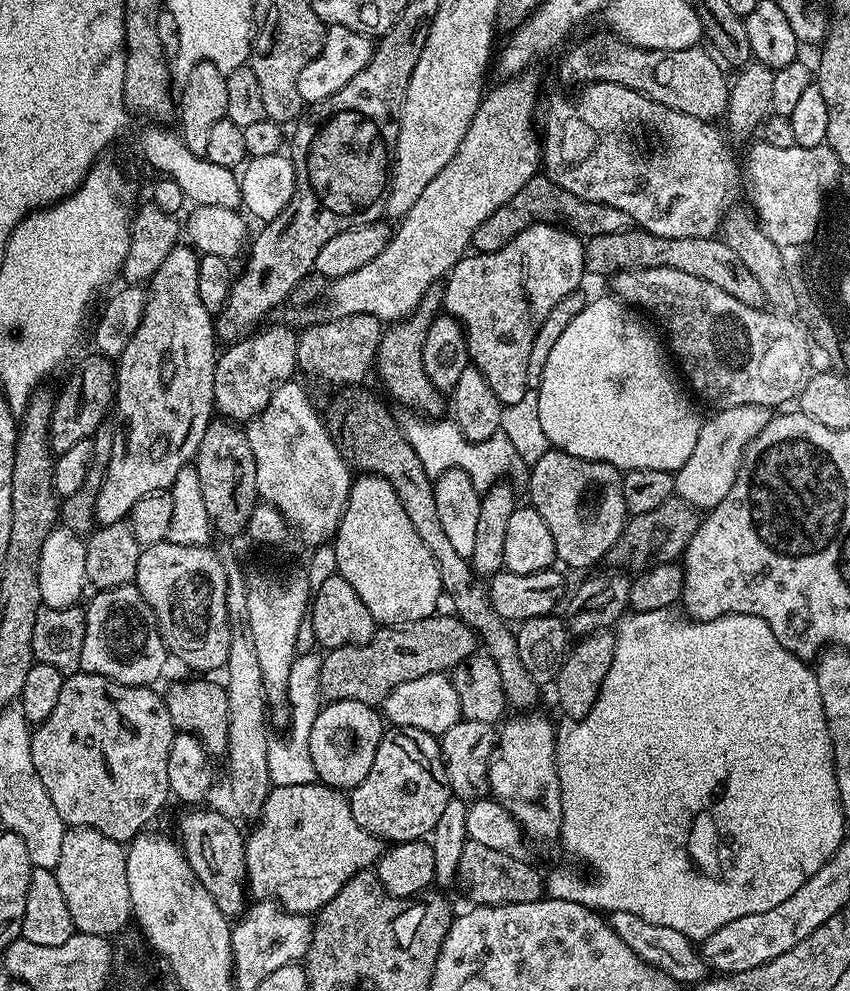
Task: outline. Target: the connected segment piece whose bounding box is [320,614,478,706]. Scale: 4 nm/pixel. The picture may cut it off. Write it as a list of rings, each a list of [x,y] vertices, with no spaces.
[[[455,614],[427,616],[407,626],[380,626],[370,642],[338,646],[323,653],[320,678],[323,699],[328,702],[357,700],[363,704],[380,706],[394,686],[402,686],[402,682],[410,682],[426,674],[451,673],[477,648],[477,633]]]

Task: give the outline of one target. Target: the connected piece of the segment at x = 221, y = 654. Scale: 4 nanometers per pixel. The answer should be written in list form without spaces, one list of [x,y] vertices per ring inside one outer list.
[[[162,544],[147,545],[141,551],[138,558],[138,570],[136,571],[136,579],[134,581],[136,588],[142,594],[142,598],[146,598],[146,602],[152,607],[152,613],[156,616],[156,624],[160,628],[160,633],[164,639],[165,646],[168,647],[169,653],[173,657],[176,656],[188,668],[197,668],[197,673],[212,674],[215,668],[223,669],[228,663],[228,655],[230,654],[230,638],[232,637],[232,625],[228,623],[228,611],[226,610],[226,564],[225,561],[220,561],[214,553],[211,552],[211,547],[205,546],[178,546],[177,544]]]

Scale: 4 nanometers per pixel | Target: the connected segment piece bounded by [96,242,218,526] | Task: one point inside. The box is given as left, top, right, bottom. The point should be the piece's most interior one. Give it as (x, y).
(164, 400)

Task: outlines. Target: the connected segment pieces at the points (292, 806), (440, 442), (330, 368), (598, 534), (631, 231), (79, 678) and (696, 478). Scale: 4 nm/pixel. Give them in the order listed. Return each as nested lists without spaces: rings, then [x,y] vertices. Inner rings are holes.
[[[319,782],[273,787],[253,824],[256,825],[253,826],[252,833],[247,833],[244,842],[248,871],[247,891],[251,895],[253,892],[257,901],[273,901],[285,912],[297,912],[299,916],[319,912],[326,906],[326,902],[330,902],[330,898],[334,898],[334,894],[338,894],[346,881],[354,874],[371,869],[382,855],[380,837],[358,826],[348,805],[348,796],[343,791]]]
[[[406,412],[400,416],[400,429],[410,446],[414,447],[423,470],[433,478],[440,476],[449,468],[462,469],[468,473],[475,488],[481,494],[487,492],[495,483],[505,479],[511,468],[521,467],[522,456],[516,452],[514,443],[502,431],[496,432],[482,442],[473,442],[465,438],[461,428],[450,418],[431,420],[420,417],[417,413]]]
[[[354,314],[343,316],[337,320],[325,320],[323,324],[309,324],[298,336],[298,358],[297,369],[324,384],[348,384],[344,386],[356,386],[367,372],[373,371],[376,363],[376,351],[380,345],[382,335],[381,321],[375,320],[370,314]]]
[[[549,450],[539,458],[528,476],[531,507],[542,514],[542,522],[554,538],[557,561],[572,568],[588,568],[603,561],[618,542],[630,513],[622,494],[624,477],[613,464]]]
[[[633,226],[623,232],[589,236],[584,245],[584,267],[591,275],[593,272],[594,275],[605,278],[617,272],[627,272],[629,268],[669,268],[682,274],[694,274],[694,278],[702,278],[702,282],[710,282],[711,285],[726,290],[726,294],[750,308],[763,309],[766,304],[761,283],[750,274],[749,267],[742,259],[730,250],[726,240],[715,235],[662,238]]]
[[[83,670],[64,677],[58,706],[32,732],[32,757],[34,770],[65,825],[93,828],[106,834],[106,838],[127,845],[151,825],[148,823],[170,800],[166,762],[170,762],[174,729],[164,696],[152,691],[156,690],[138,684],[119,684]]]
[[[743,404],[733,408],[721,408],[711,413],[713,416],[700,425],[698,442],[686,458],[684,465],[675,472],[675,495],[682,497],[687,504],[693,504],[697,510],[710,510],[730,494],[734,478],[740,469],[748,443],[766,426],[770,418],[767,407],[762,405]]]

